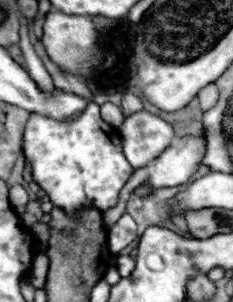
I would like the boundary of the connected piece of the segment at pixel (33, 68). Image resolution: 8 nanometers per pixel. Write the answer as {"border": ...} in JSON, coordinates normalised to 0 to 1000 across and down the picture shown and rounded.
{"border":[[[86,53],[86,73],[94,73],[94,106],[86,106],[86,159],[103,172],[103,199],[112,199],[112,219],[120,219],[120,245],[137,252],[137,265],[163,278],[163,291],[180,305],[223,305],[232,298],[232,272],[189,219],[189,205],[163,192],[163,179],[146,172],[129,132],[120,132],[120,66],[103,53]]]}

